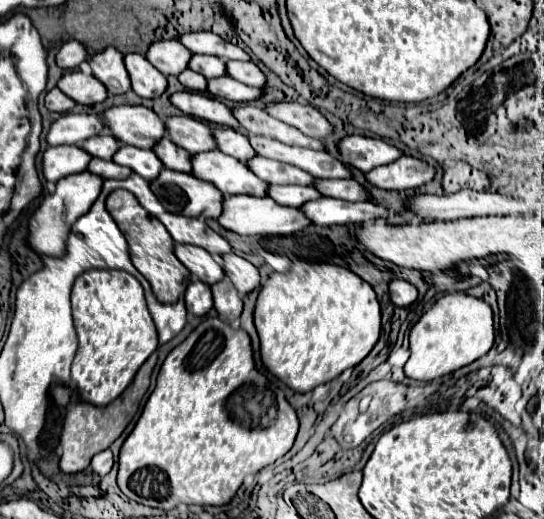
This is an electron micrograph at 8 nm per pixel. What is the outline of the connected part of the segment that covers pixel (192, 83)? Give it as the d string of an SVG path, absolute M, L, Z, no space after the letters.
M185 69L185 71L181 71L181 73L177 75L177 79L179 79L179 83L185 85L187 89L191 89L191 91L203 91L203 93L205 93L205 77L203 77L203 75Z

